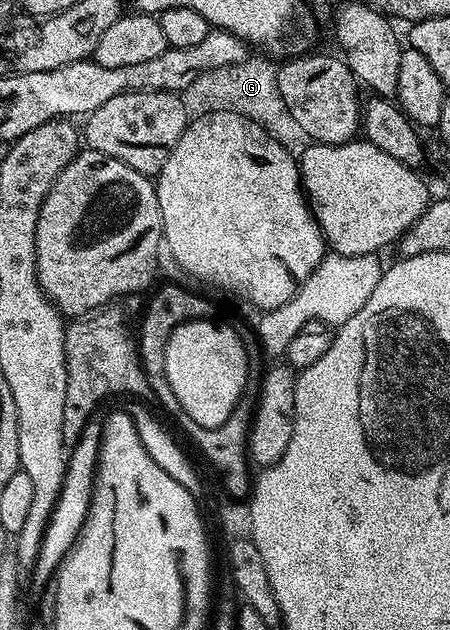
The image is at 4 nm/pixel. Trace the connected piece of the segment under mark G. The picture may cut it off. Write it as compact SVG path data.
M246 60L237 65L224 66L221 69L208 70L205 74L197 77L189 87L182 91L181 99L185 106L186 113L192 117L199 115L209 115L215 111L235 112L236 115L247 116L253 123L259 124L273 139L279 140L295 156L299 156L307 147L312 145L312 138L307 136L307 132L296 121L291 112L287 109L287 104L283 103L283 96L279 93L277 70L267 61Z

